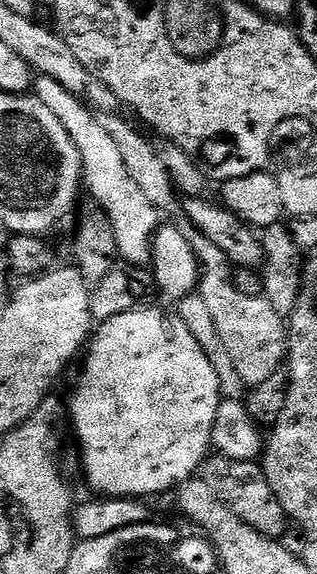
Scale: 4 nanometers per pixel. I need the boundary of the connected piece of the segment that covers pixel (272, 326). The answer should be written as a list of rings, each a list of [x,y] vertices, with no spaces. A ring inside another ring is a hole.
[[[117,115],[102,116],[101,126],[117,144],[123,164],[127,166],[127,172],[131,174],[131,179],[135,179],[135,183],[139,183],[143,195],[147,195],[147,199],[151,199],[153,206],[164,216],[165,213],[169,216],[166,218],[176,219],[177,230],[181,232],[183,239],[191,243],[201,267],[200,304],[207,311],[211,311],[211,315],[215,318],[213,324],[215,331],[219,331],[221,344],[225,345],[227,352],[231,354],[231,359],[240,377],[243,378],[243,383],[246,387],[267,383],[267,379],[271,379],[271,375],[278,373],[287,361],[289,331],[286,318],[279,311],[275,311],[275,307],[271,307],[271,303],[265,296],[257,297],[239,291],[234,277],[235,269],[230,265],[227,255],[223,255],[223,251],[219,251],[219,247],[215,247],[215,243],[211,243],[211,239],[207,239],[203,231],[196,229],[189,222],[188,217],[182,215],[182,202],[180,200],[177,202],[179,190],[173,183],[173,176],[169,174],[165,158],[159,149],[157,153],[156,147],[144,137],[146,134],[136,124],[128,125],[123,118],[113,116]],[[177,216],[179,219],[173,218]]]

